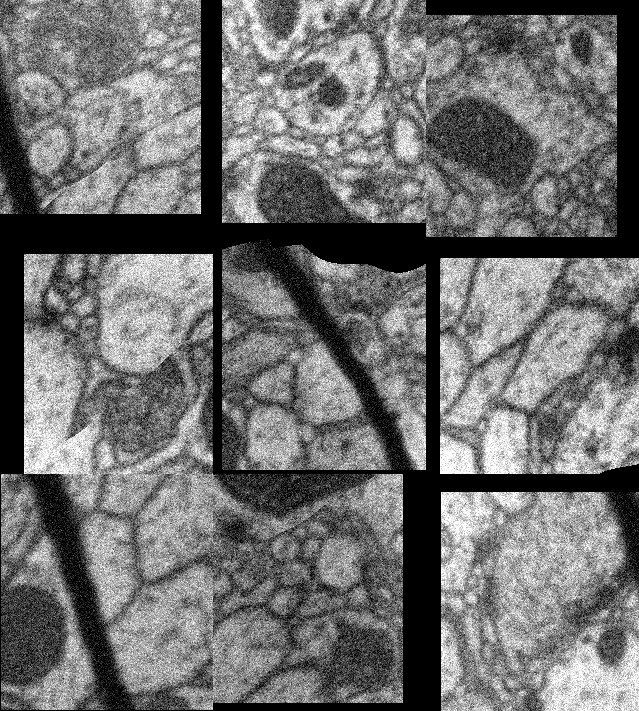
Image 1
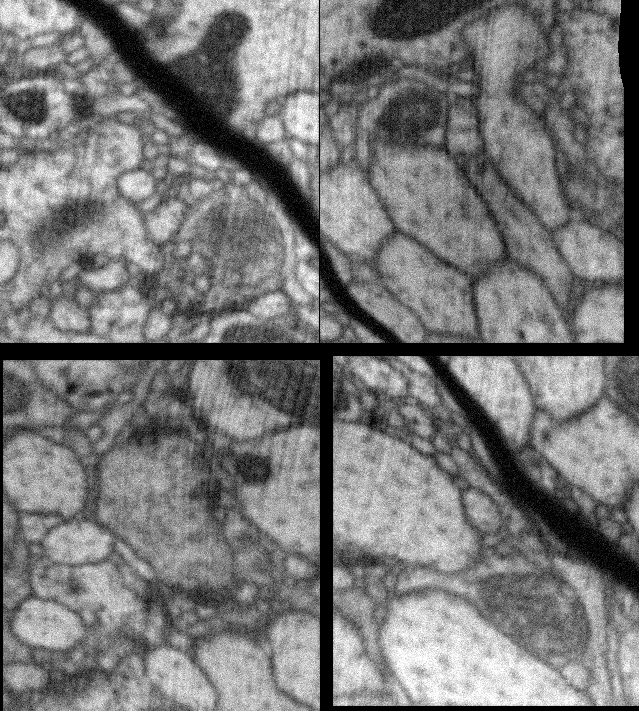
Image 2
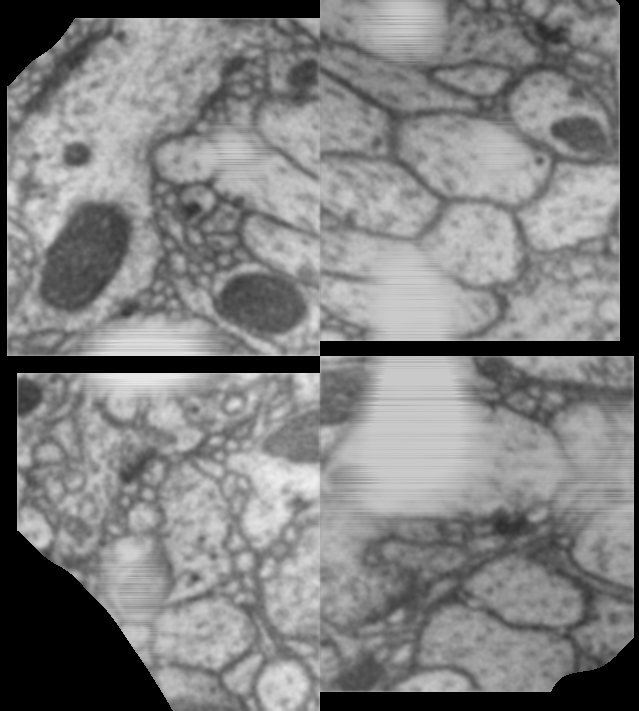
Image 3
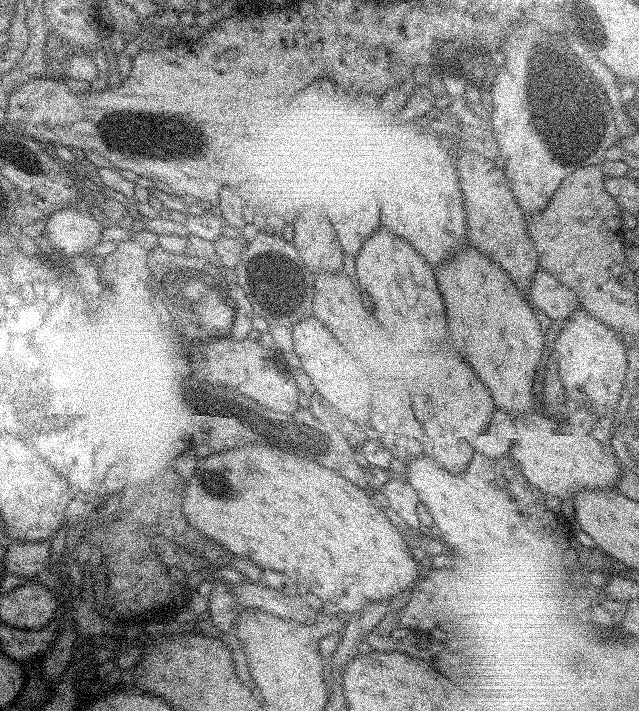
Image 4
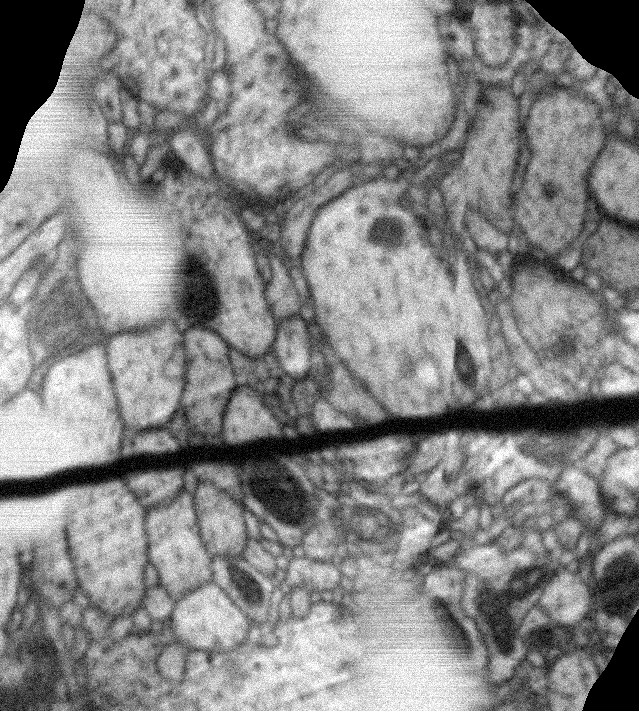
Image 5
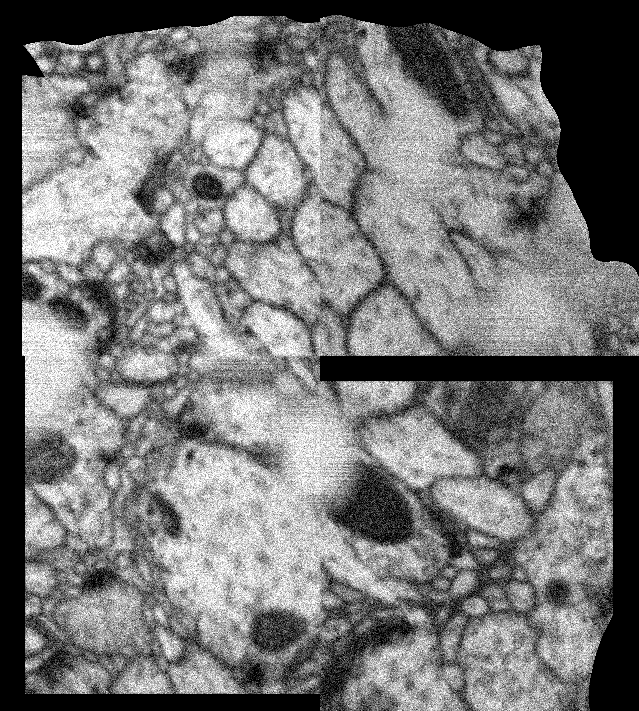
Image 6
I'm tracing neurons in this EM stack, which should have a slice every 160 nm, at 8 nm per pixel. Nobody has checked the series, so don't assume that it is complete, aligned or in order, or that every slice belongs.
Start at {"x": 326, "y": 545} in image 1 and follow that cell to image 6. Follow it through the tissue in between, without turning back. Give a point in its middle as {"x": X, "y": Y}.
{"x": 233, "y": 144}

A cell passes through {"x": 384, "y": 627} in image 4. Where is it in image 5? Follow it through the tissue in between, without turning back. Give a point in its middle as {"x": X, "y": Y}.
{"x": 248, "y": 141}

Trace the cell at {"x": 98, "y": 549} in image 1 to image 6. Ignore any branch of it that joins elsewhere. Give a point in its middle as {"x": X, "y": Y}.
{"x": 385, "y": 342}

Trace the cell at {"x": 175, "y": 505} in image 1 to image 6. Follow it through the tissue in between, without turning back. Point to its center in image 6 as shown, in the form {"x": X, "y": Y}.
{"x": 320, "y": 242}

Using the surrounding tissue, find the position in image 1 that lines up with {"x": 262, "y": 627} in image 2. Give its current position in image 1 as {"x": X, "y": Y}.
{"x": 483, "y": 663}

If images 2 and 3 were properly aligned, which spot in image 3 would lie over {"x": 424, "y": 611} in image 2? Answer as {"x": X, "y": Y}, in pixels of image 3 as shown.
{"x": 614, "y": 531}

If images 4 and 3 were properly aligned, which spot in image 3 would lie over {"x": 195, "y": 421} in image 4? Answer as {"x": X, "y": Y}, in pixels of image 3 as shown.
{"x": 280, "y": 484}

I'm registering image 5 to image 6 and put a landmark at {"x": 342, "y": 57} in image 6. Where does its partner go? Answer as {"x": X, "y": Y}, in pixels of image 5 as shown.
{"x": 33, "y": 643}

